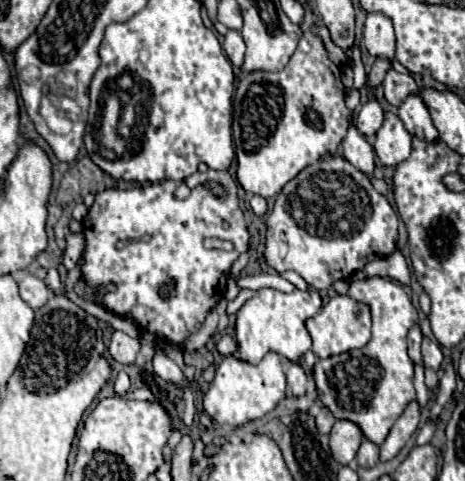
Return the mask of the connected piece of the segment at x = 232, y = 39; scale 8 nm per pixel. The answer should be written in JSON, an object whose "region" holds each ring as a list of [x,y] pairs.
{"region":[[[229,30],[223,42],[223,50],[227,52],[229,60],[233,62],[233,66],[241,66],[243,64],[243,54],[245,54],[245,42],[241,38],[239,32]]]}

